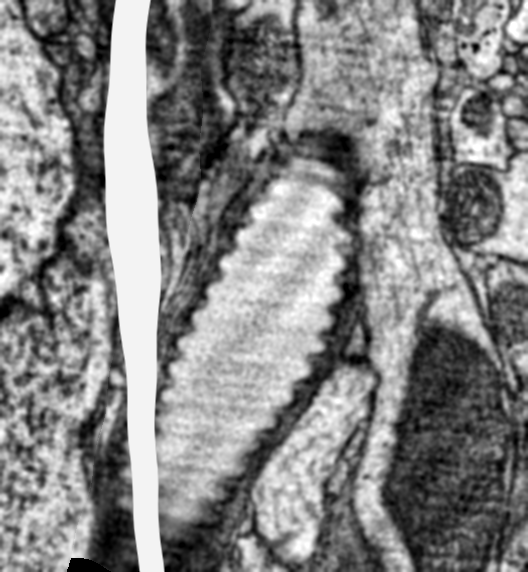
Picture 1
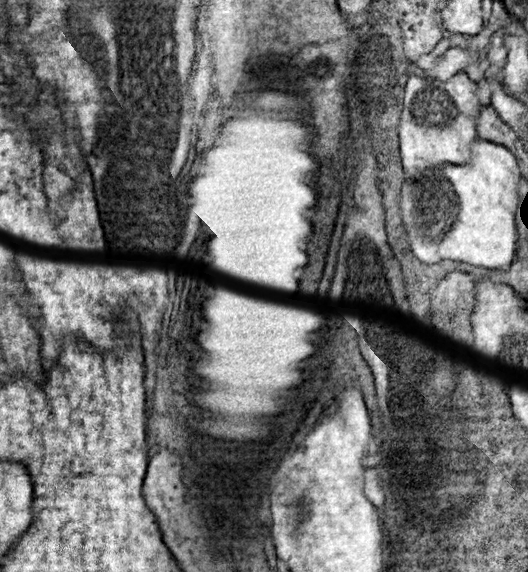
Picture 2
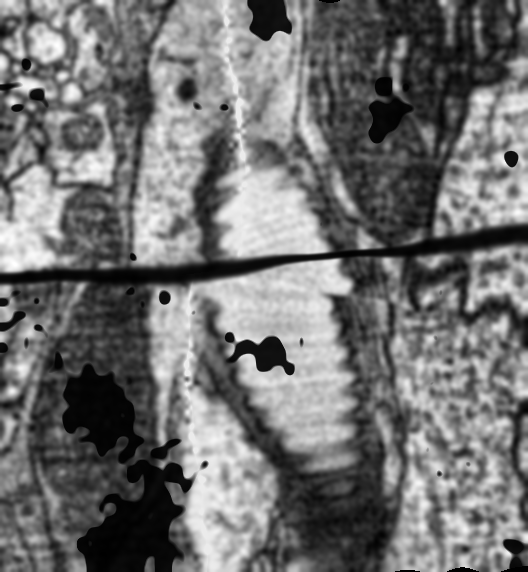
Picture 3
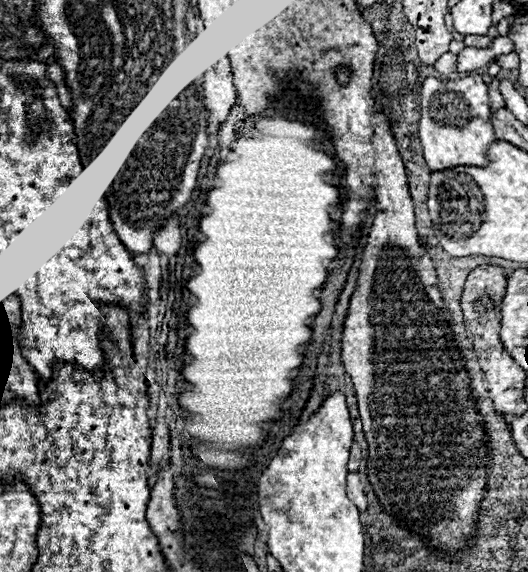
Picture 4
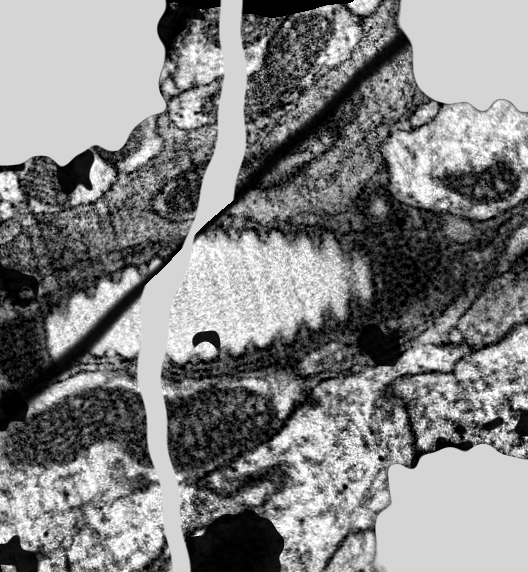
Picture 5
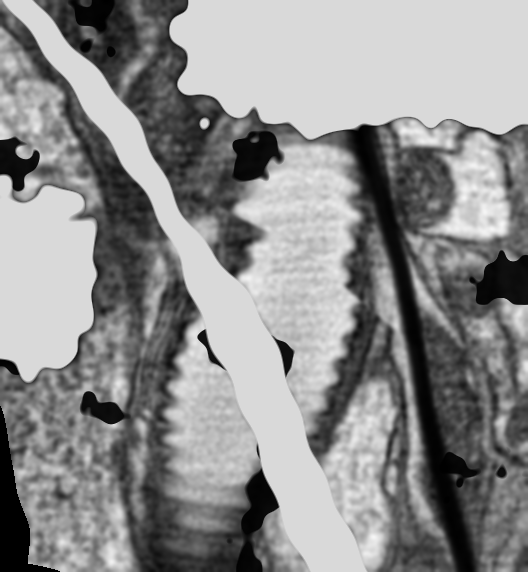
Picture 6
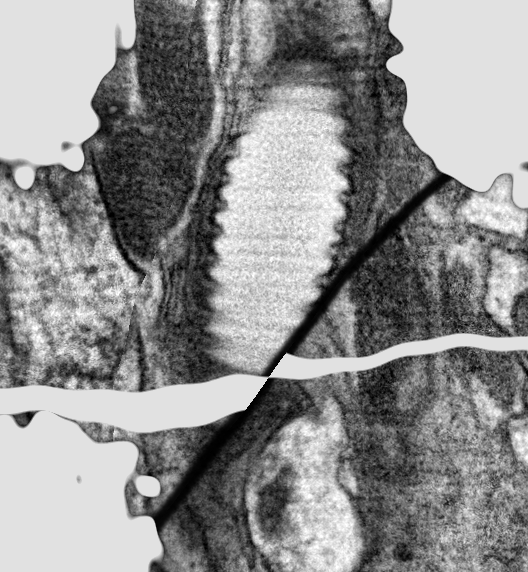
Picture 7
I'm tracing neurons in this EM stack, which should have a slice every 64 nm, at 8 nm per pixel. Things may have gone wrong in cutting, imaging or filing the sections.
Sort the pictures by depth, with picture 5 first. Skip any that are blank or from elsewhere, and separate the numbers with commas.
5, 7, 2, 4, 3, 6, 1

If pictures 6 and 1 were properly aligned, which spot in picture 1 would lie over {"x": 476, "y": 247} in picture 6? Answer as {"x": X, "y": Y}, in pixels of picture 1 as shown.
{"x": 526, "y": 268}

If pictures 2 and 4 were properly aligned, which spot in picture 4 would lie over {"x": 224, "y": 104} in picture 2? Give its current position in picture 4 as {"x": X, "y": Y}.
{"x": 247, "y": 102}

